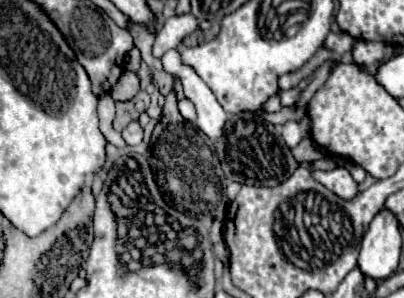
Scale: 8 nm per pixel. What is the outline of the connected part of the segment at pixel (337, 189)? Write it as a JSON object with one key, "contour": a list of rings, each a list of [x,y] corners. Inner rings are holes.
{"contour":[[[342,166],[336,170],[330,170],[330,172],[314,170],[312,176],[342,200],[352,200],[358,194],[358,184],[350,176],[350,172],[344,170]]]}

